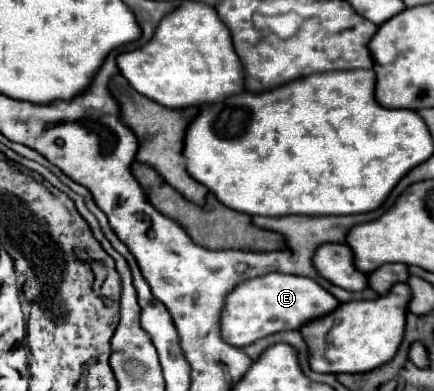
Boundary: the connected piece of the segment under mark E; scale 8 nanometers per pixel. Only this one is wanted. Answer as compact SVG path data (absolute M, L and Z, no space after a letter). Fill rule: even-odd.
M265 274L239 282L227 296L221 312L221 338L231 346L247 346L255 340L283 330L299 330L305 322L329 314L339 302L315 280L291 274Z

